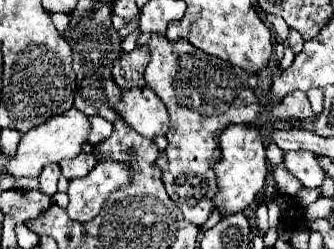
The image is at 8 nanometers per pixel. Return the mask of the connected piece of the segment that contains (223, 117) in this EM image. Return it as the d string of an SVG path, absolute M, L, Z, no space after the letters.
M153 36L151 42L151 62L145 70L145 80L147 80L147 88L153 90L161 102L167 106L169 112L169 132L167 132L167 160L169 166L163 172L161 180L167 188L169 198L181 208L183 216L187 222L195 224L195 226L203 226L207 222L207 218L211 216L213 208L211 208L211 196L215 192L215 160L219 160L221 152L219 152L219 134L229 126L229 124L249 124L257 120L263 111L267 111L269 118L279 118L279 120L303 120L303 118L311 118L311 104L305 92L293 92L291 96L287 96L287 100L283 100L281 104L268 105L266 107L259 103L255 98L253 90L247 84L247 72L241 72L241 68L235 68L233 64L227 64L225 60L219 58L211 58L205 52L199 52L195 46L191 46L185 40L179 42L169 42L165 36Z

